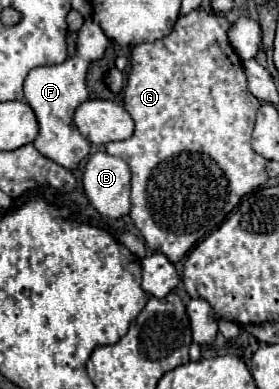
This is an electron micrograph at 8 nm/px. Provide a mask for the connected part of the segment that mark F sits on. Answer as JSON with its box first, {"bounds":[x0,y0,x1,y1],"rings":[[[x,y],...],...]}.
{"bounds":[24,19,108,169],"rings":[[[92,19],[84,21],[84,25],[78,29],[78,39],[76,39],[76,55],[68,57],[60,65],[44,65],[44,67],[34,67],[26,81],[24,81],[24,97],[26,103],[34,109],[40,133],[34,141],[34,147],[48,159],[56,161],[58,165],[66,169],[76,169],[82,159],[90,153],[90,143],[80,135],[76,129],[72,117],[74,111],[80,103],[88,99],[88,89],[86,89],[86,71],[92,61],[98,57],[102,59],[104,51],[108,45],[108,37],[102,33],[100,25],[94,23]]]}

